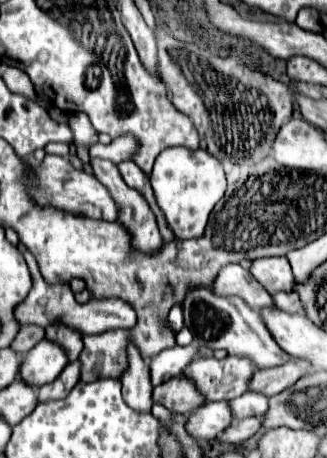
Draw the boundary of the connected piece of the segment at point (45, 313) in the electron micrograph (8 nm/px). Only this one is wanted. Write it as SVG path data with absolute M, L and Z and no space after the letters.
M24 251L24 259L34 277L34 285L32 285L32 291L28 293L28 297L16 307L16 319L20 321L20 325L36 323L36 325L48 327L52 321L62 321L66 325L72 325L74 329L80 329L84 335L104 333L106 329L132 329L136 325L136 311L128 301L110 297L110 299L90 299L88 303L78 303L74 299L70 285L66 285L66 283L52 285L52 283L44 281L44 277L38 269L38 263L34 261L34 255L30 251Z

